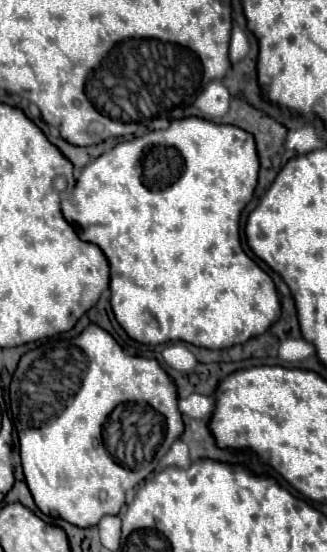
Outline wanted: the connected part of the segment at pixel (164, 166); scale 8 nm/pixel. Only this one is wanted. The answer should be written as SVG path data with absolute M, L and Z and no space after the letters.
M199 117L179 119L179 121L173 121L169 129L165 131L151 131L143 137L123 141L115 145L109 153L103 153L101 157L93 159L89 165L83 167L71 195L61 201L61 211L63 211L65 221L75 227L79 239L97 245L105 253L109 261L109 269L111 269L111 283L109 283L111 309L113 309L117 323L127 331L131 339L143 345L185 341L185 343L191 343L195 347L205 347L205 349L227 349L227 347L245 343L251 337L265 333L279 319L281 303L279 303L271 277L255 261L251 261L245 255L245 251L241 249L241 241L239 241L239 217L241 217L243 207L253 197L253 191L257 185L257 171L259 171L259 161L257 161L255 141L251 133L239 127L233 127L233 125L219 125L219 123L199 119Z

